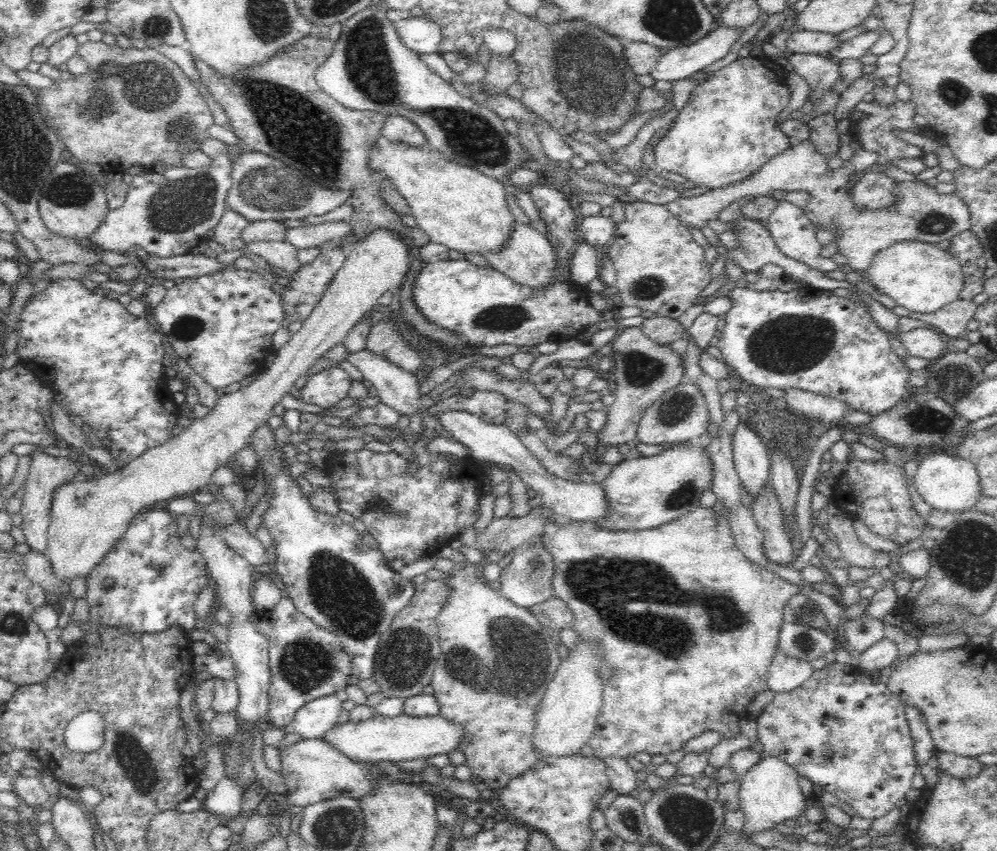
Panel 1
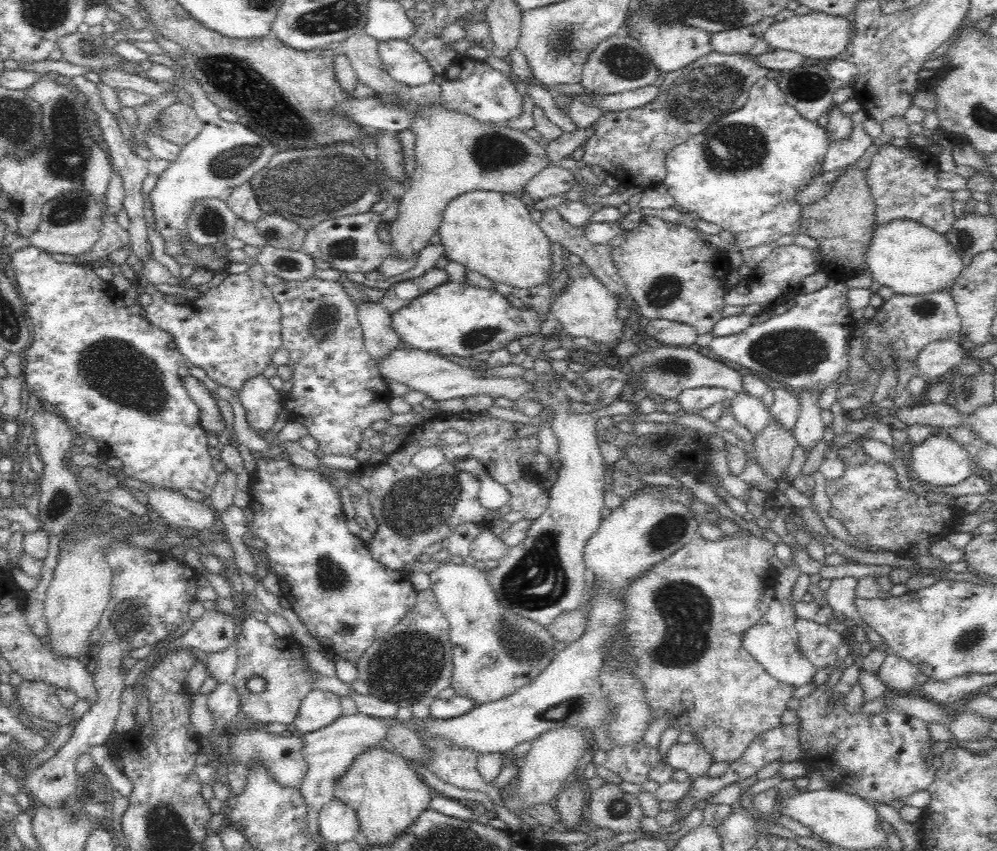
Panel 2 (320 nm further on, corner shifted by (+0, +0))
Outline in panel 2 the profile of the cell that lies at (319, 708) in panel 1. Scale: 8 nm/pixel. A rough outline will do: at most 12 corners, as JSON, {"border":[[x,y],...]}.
{"border":[[312,691],[293,720],[304,736],[341,717],[338,695]]}

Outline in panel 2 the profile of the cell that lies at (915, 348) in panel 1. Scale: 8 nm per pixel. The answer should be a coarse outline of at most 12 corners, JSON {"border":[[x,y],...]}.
{"border":[[955,340],[930,343],[918,375],[932,381],[960,366],[968,351]]}

